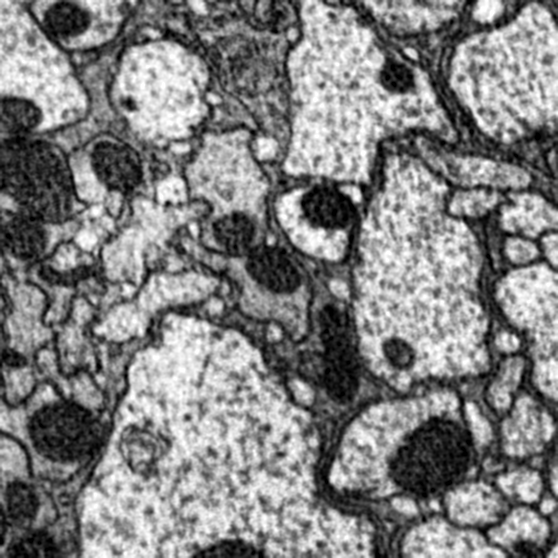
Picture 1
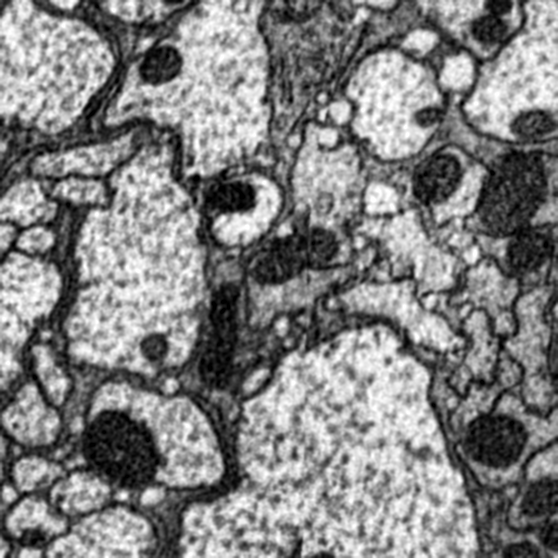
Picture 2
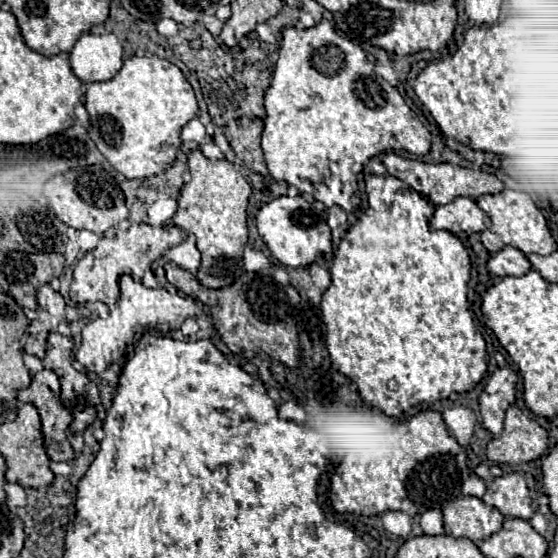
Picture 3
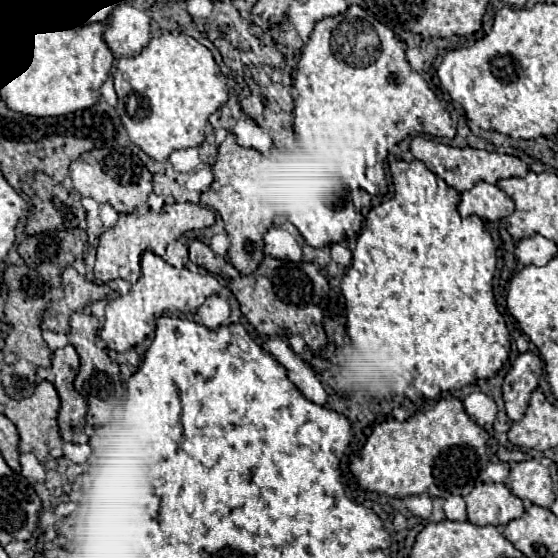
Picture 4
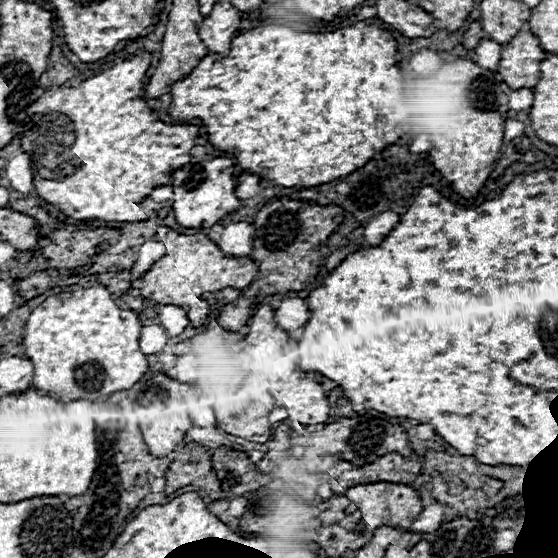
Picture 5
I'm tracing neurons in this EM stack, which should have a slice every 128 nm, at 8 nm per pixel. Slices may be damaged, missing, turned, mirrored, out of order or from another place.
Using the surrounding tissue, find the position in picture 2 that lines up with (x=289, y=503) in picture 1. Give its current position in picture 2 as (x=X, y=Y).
(x=269, y=492)

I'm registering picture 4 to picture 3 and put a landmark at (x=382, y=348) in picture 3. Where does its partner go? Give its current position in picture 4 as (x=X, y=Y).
(x=404, y=332)

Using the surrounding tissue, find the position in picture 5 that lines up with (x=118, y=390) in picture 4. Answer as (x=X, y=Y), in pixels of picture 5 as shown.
(x=366, y=418)

